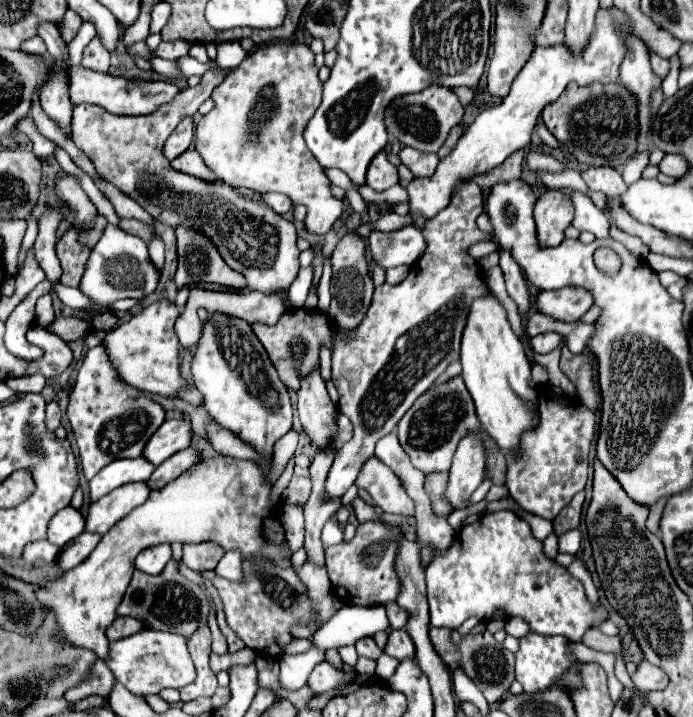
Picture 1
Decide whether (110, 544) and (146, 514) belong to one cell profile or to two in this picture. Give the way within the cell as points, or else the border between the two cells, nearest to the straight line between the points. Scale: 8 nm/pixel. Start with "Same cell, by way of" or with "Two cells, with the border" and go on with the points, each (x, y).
Same cell, by way of (131, 527)

